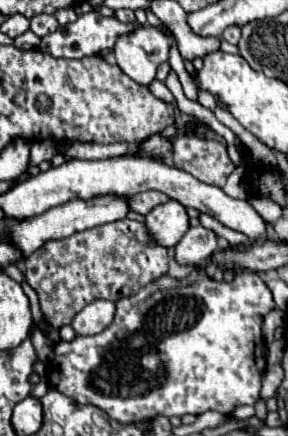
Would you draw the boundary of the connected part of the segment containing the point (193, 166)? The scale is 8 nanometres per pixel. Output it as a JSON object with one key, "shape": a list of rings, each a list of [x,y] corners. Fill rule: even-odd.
{"shape":[[[177,135],[173,143],[173,153],[177,167],[207,185],[223,187],[227,177],[235,169],[233,161],[227,157],[225,145],[217,141]]]}

